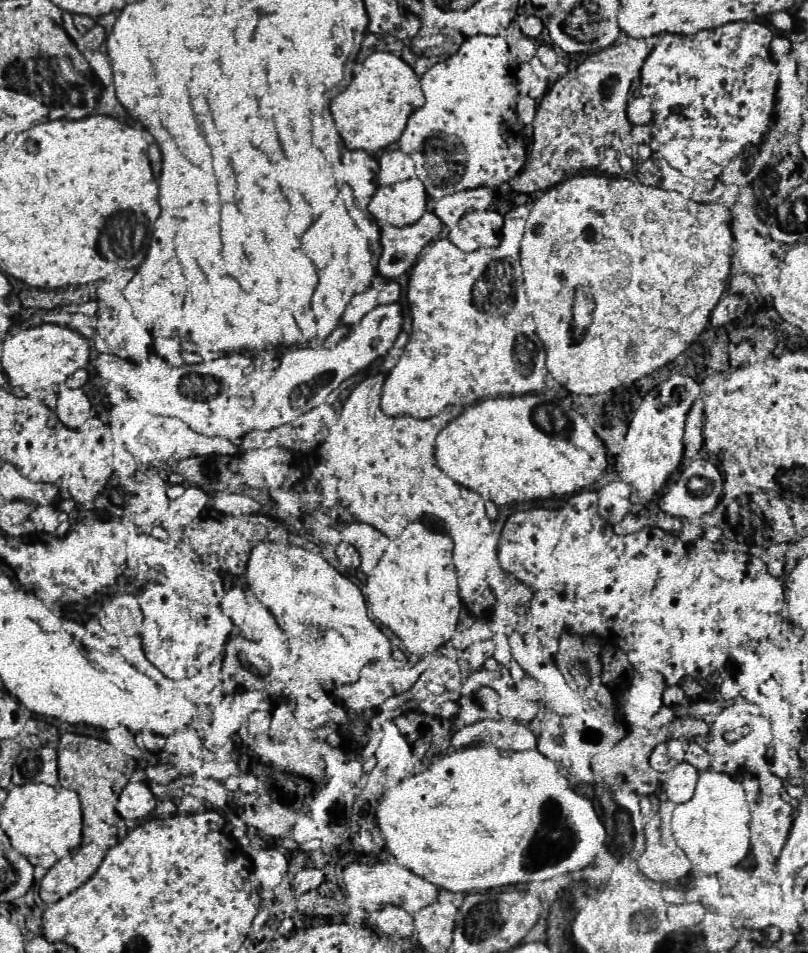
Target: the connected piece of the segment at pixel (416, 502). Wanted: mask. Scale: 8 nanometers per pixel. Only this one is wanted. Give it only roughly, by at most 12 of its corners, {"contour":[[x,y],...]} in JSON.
{"contour":[[358,382],[296,488],[304,512],[388,538],[452,534],[464,606],[488,590],[480,494],[434,462],[428,420],[386,416]]}

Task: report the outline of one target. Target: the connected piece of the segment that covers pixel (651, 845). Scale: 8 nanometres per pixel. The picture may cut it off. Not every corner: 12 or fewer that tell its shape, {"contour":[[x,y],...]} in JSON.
{"contour":[[666,800],[644,826],[638,870],[656,882],[690,872],[672,840],[676,804]]}

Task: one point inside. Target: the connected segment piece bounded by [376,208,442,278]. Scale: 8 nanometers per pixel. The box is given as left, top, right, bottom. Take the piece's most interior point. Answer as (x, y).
(400, 246)

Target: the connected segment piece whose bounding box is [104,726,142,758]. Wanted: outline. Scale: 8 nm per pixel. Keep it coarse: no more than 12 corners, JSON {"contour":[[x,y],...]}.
{"contour":[[124,726],[104,730],[106,742],[126,756],[138,758],[136,734]]}

